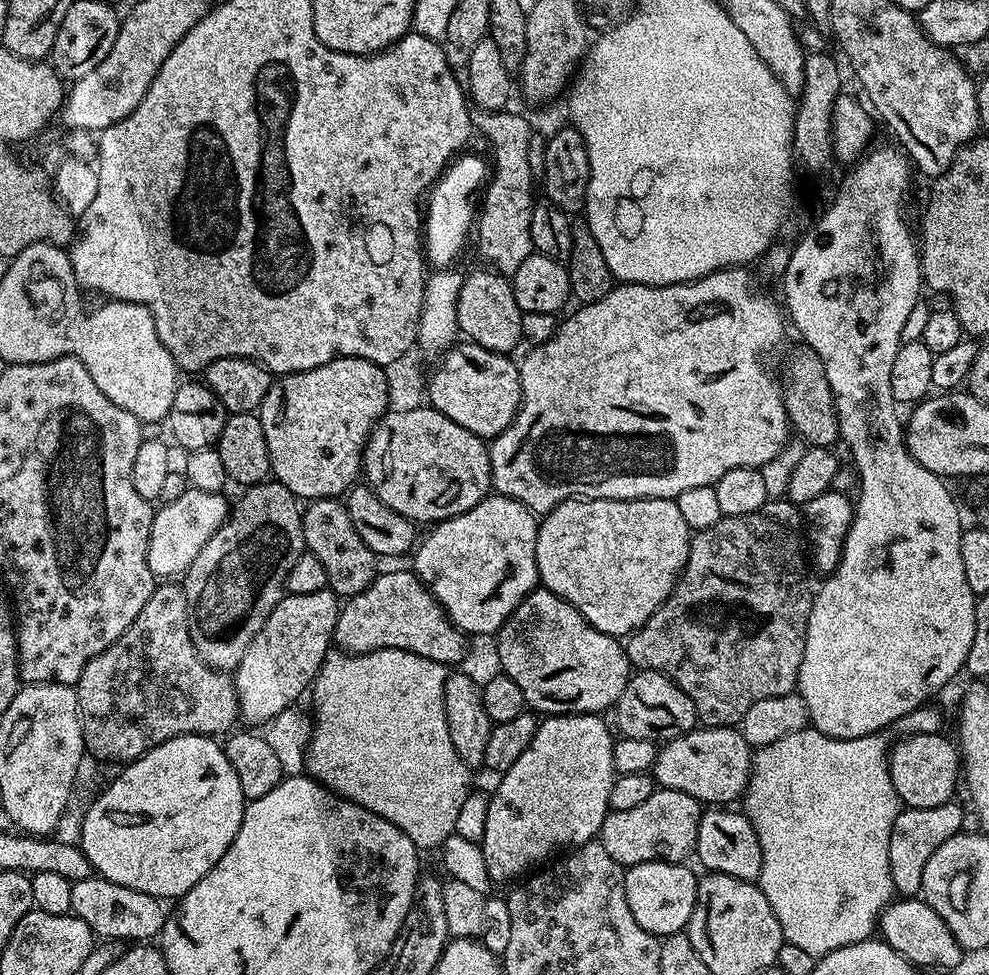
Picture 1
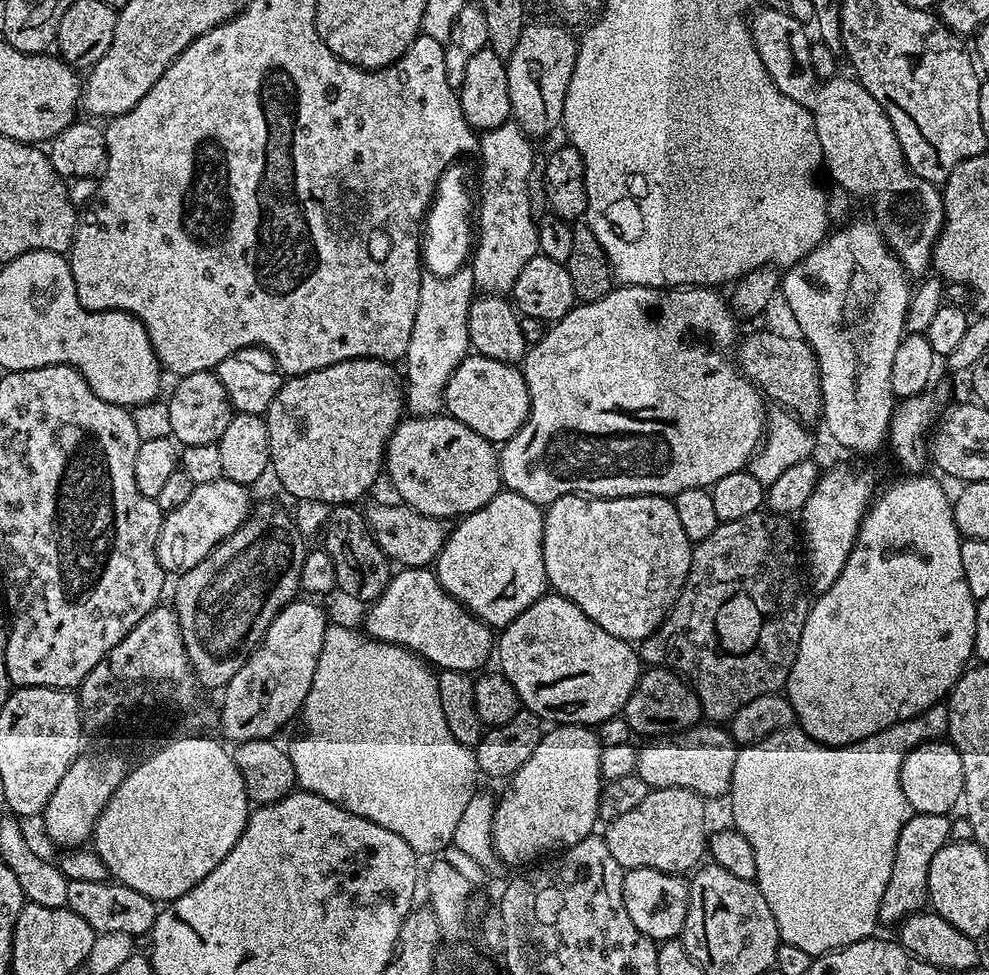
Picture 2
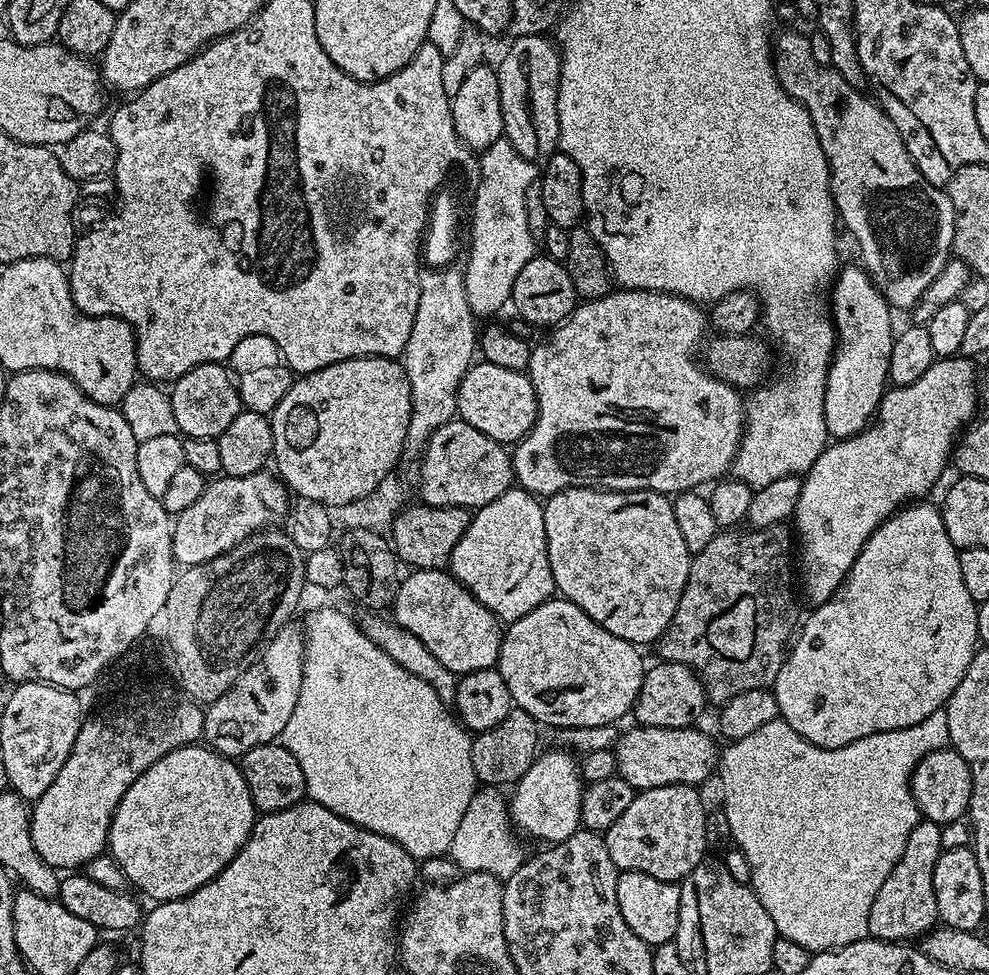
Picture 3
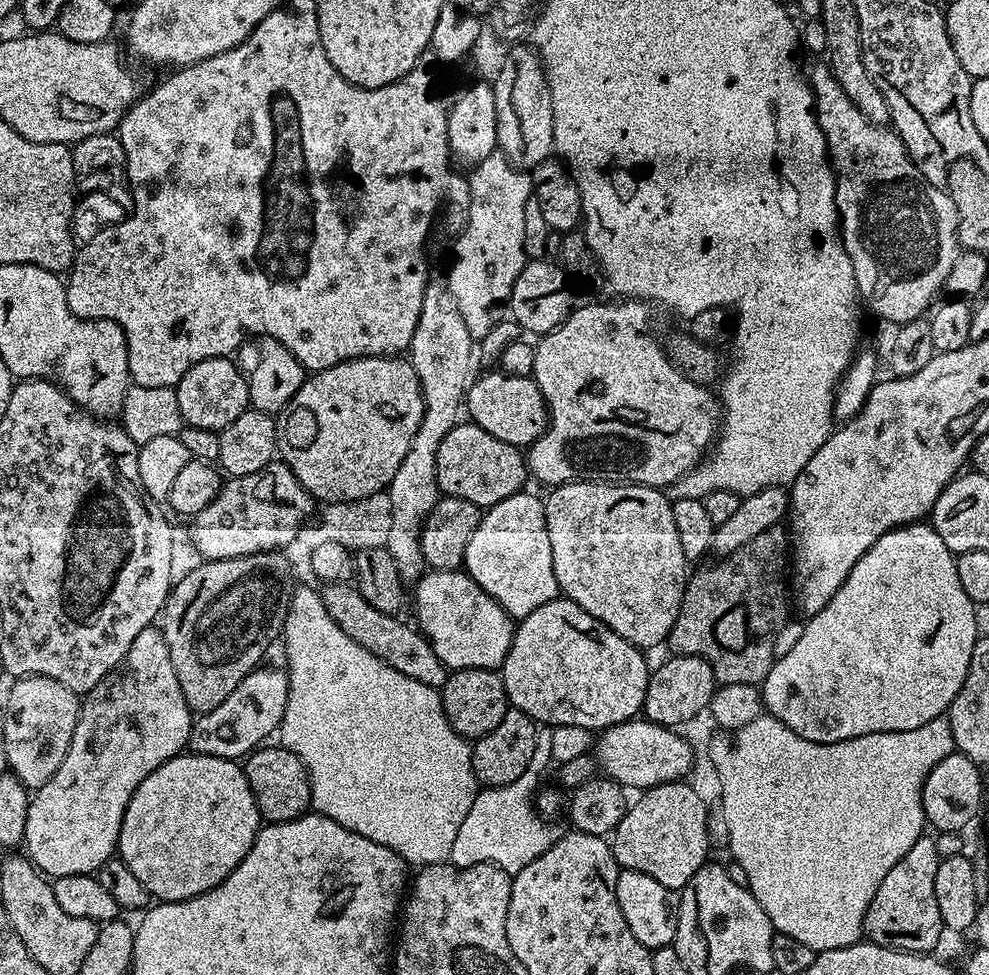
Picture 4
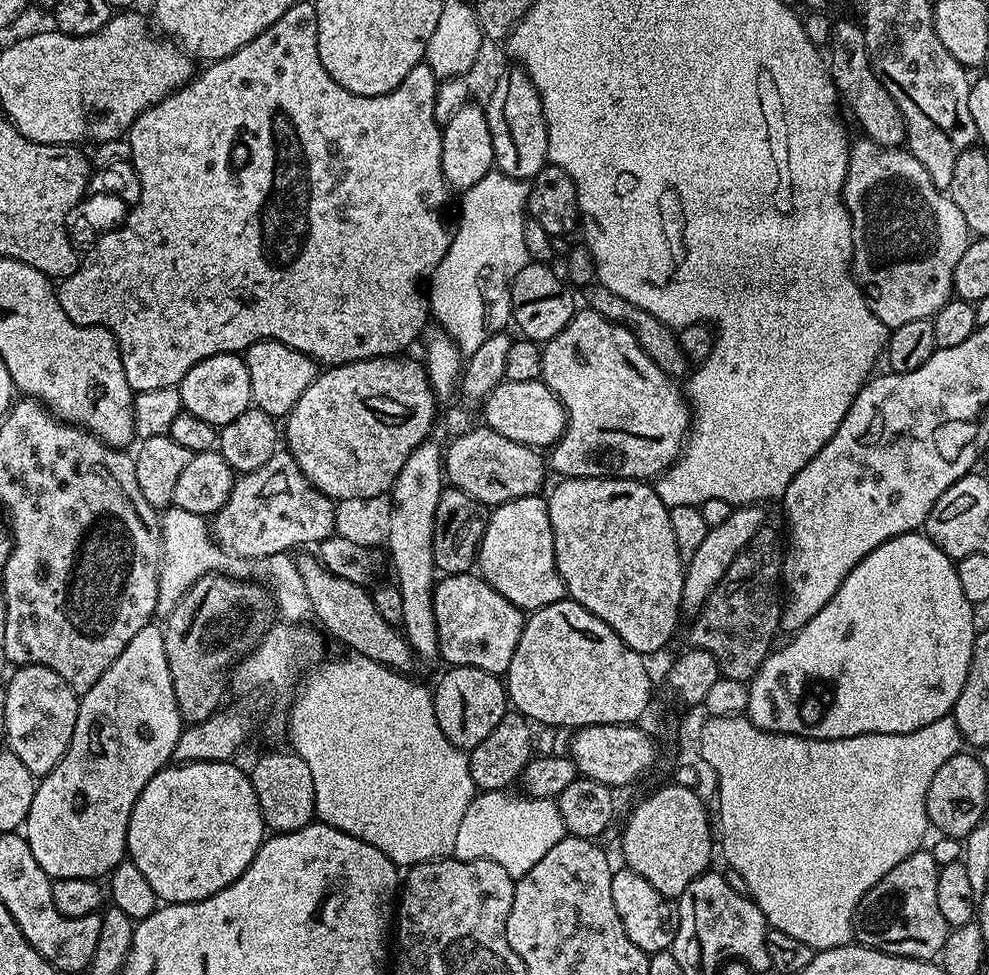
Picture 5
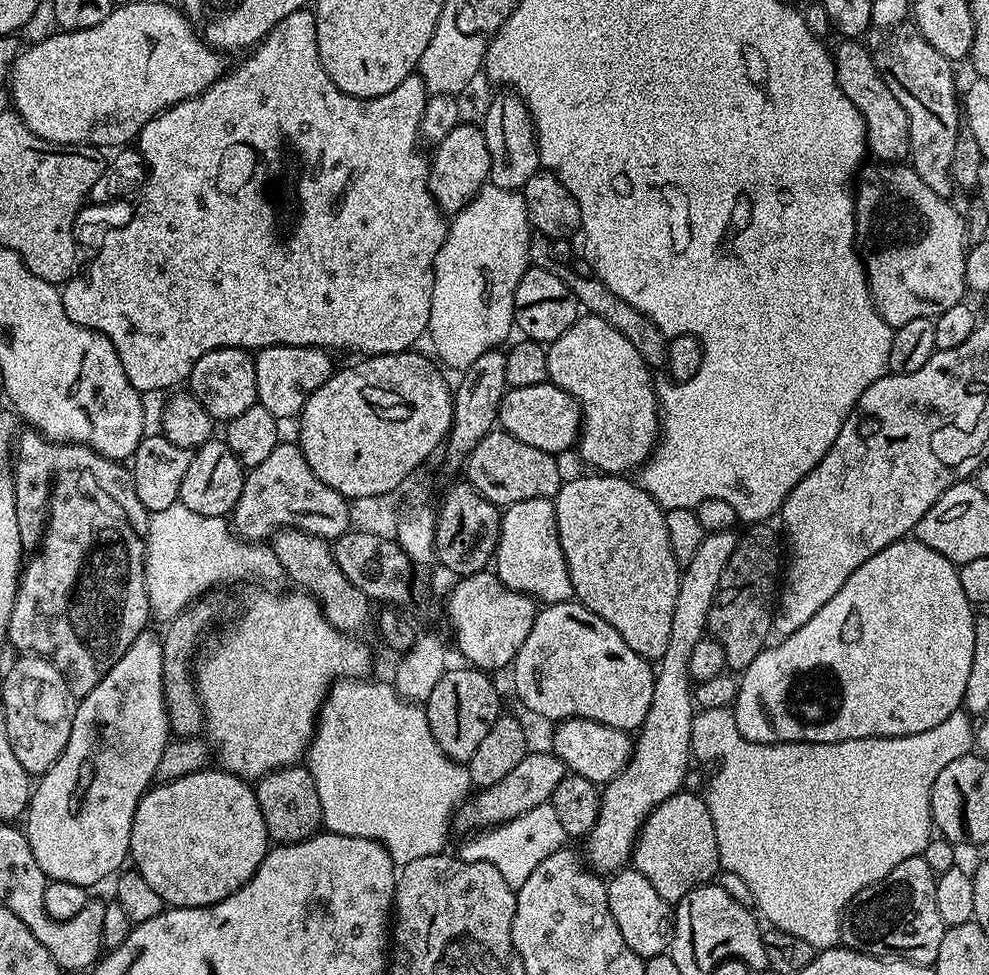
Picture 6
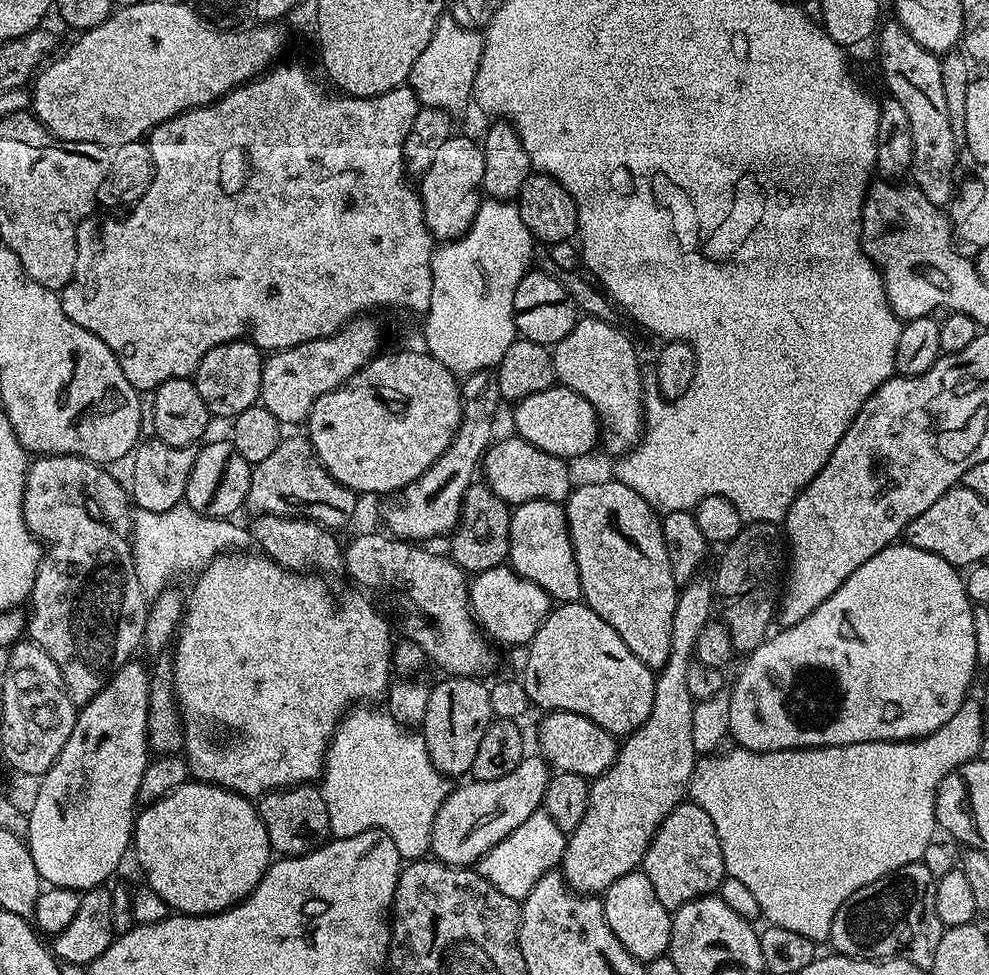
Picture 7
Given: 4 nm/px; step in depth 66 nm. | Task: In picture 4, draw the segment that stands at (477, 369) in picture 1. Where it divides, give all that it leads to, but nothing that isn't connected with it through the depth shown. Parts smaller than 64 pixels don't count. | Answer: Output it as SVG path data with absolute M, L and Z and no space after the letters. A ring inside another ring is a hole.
M493 370L476 378L468 384L466 393L466 412L472 415L471 423L519 449L530 446L546 431L548 403L531 376L507 376L505 372Z

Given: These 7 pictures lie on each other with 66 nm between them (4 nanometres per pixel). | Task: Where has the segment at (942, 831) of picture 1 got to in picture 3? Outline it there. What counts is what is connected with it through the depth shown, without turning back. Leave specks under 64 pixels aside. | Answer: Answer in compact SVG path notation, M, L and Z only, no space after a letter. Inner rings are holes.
M921 819L914 830L910 830L902 858L898 858L894 870L890 870L886 882L882 882L882 890L878 890L878 898L874 898L874 906L870 906L868 934L871 939L912 942L915 936L923 937L937 927L934 866L943 851L941 825L933 820Z

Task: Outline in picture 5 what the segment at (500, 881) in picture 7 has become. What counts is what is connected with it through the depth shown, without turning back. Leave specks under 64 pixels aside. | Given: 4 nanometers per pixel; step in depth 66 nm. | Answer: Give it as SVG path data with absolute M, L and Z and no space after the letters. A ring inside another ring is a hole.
M511 791L480 792L470 802L462 826L458 826L458 842L454 842L457 860L493 860L513 878L525 876L538 861L566 835L562 814L555 799L538 800L531 794L511 796Z

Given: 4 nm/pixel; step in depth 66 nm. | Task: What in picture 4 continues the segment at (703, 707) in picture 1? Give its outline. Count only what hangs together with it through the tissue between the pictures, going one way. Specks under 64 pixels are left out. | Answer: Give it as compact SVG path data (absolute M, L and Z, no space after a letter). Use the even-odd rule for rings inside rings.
M777 526L775 528L771 528L770 530L765 530L764 533L758 534L758 538L754 538L754 542L746 542L746 546L742 546L738 550L734 550L733 552L727 553L723 558L717 559L720 560L717 564L708 564L705 563L703 566L705 568L700 568L691 573L688 577L688 587L684 589L684 601L682 602L682 606L678 610L678 618L674 622L674 626L670 630L670 634L668 635L668 639L666 641L666 648L669 648L667 651L671 653L673 656L701 656L703 660L710 666L710 670L714 670L714 678L716 679L717 685L722 684L754 684L757 686L763 685L764 679L766 678L766 674L770 674L770 670L772 669L772 663L775 662L776 657L778 655L778 647L776 648L776 639L780 636L780 631L784 628L784 623L788 620L788 600L790 604L790 536L787 531L783 532L783 527Z

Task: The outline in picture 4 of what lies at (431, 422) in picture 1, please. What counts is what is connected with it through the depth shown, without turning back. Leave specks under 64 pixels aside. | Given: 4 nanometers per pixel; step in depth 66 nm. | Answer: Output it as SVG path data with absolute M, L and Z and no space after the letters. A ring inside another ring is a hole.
M459 422L442 438L437 452L437 486L445 496L457 496L466 502L474 502L482 510L493 504L510 498L516 492L525 491L529 483L530 473L525 453L510 442L502 442L502 438L494 438L494 434L486 434L478 425L471 422Z

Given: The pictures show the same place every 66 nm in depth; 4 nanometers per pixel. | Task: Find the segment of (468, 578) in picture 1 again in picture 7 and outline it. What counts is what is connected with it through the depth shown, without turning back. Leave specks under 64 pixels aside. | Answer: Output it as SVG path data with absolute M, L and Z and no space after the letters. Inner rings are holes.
M531 500L515 505L511 513L507 563L513 571L522 580L536 583L553 601L579 601L582 582L563 507L549 500Z

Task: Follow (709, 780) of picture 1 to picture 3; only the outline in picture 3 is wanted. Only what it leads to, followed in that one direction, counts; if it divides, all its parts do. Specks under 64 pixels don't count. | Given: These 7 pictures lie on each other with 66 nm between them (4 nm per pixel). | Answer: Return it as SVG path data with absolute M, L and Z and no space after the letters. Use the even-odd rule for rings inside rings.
M632 726L614 744L616 770L620 777L637 790L670 786L671 784L701 785L718 768L718 747L713 737L690 728L645 728Z

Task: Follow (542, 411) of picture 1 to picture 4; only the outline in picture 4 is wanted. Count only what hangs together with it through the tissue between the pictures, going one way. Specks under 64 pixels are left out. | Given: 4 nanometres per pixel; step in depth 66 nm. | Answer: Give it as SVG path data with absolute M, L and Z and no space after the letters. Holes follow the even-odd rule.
M624 298L616 303L620 304L584 304L581 308L579 305L564 319L564 323L557 326L553 332L543 333L537 339L540 341L535 341L536 353L531 377L542 390L544 400L548 403L548 426L526 452L528 470L533 481L555 486L569 484L575 480L598 480L622 484L645 484L651 488L664 490L691 472L701 460L705 459L706 453L713 447L722 423L722 405L719 399L713 393L711 396L705 385L690 382L686 375L680 373L668 360L663 343L660 340L656 341L648 333L648 323L652 320L651 310L653 309L645 301Z

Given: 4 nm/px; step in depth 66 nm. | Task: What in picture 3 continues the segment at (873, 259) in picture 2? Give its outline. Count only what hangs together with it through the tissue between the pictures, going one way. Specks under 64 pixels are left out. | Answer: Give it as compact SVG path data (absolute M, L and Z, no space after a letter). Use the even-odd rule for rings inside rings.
M863 267L839 269L830 288L830 315L839 343L828 365L824 417L829 437L844 440L872 423L889 383L888 363L894 339L894 309L877 281Z

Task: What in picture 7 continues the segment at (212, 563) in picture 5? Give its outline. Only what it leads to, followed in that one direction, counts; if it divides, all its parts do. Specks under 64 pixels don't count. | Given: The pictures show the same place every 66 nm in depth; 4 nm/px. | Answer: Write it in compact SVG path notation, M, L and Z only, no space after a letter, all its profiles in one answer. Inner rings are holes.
M183 502L175 504L170 510L137 511L135 515L131 517L130 531L134 570L138 574L138 586L142 586L144 591L144 599L149 602L167 589L175 576L183 572L199 573L215 556L229 550L247 549L250 544L249 529L239 528L235 519L203 516Z

